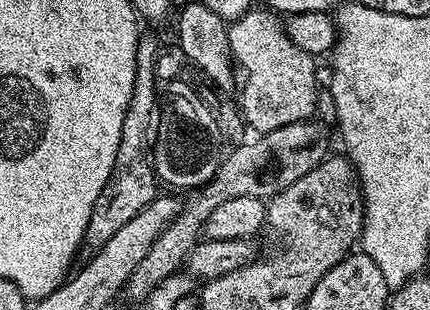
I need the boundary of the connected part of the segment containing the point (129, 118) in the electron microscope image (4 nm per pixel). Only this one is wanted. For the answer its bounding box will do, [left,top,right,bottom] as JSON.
[85,33,162,248]

